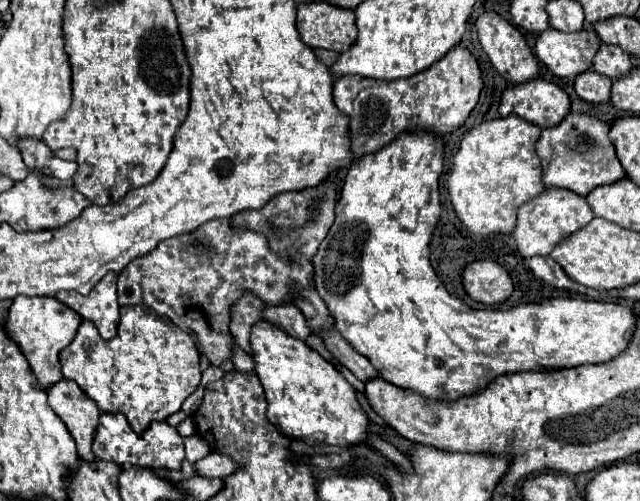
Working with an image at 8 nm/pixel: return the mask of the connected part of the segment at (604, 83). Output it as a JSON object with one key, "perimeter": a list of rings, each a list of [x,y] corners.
{"perimeter":[[[587,70],[575,78],[575,92],[579,98],[587,102],[597,102],[597,104],[607,102],[611,86],[613,86],[611,78],[601,76],[595,70]]]}

